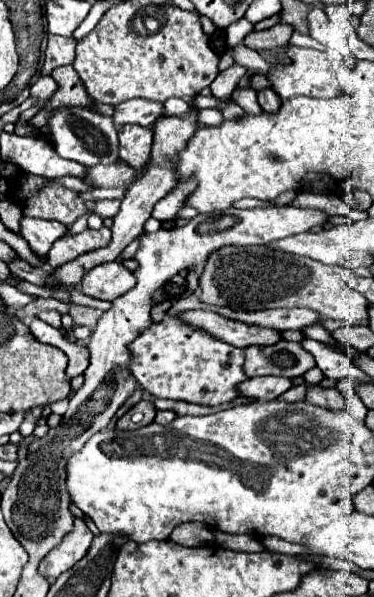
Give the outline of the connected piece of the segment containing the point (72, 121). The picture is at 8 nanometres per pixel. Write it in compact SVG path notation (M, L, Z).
M71 107L71 109L53 111L53 117L51 117L49 125L51 125L53 145L63 159L77 161L85 167L93 167L97 163L109 165L109 163L119 159L119 151L117 151L119 141L117 141L117 131L113 129L113 119L111 117L97 115L89 109Z

